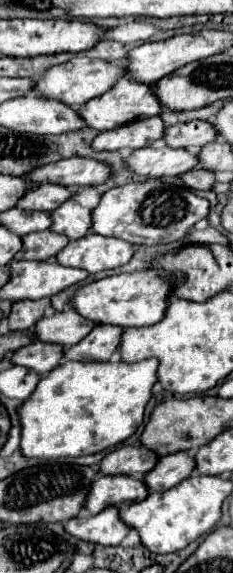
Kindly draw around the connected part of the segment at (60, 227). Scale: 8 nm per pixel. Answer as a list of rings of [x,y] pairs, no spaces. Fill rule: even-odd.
[[[68,200],[52,210],[52,228],[58,234],[66,234],[70,240],[78,240],[90,232],[92,210],[80,206],[76,200]]]

